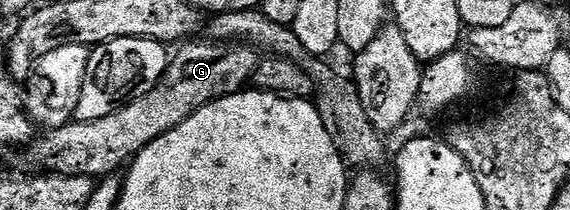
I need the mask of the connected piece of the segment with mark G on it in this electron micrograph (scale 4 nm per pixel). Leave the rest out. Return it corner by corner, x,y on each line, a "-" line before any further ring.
196,39
194,42
183,42
167,61
167,68
162,78
157,83
138,94
131,96
126,103
104,117
92,121
79,121
74,118
67,121
59,128
52,128
38,140
32,139
26,145
23,160
28,164
28,169
39,174
54,174
56,176
89,176
102,178
116,173
128,162
135,159
135,155
143,148
148,148
157,138
161,138
169,130
173,130
190,118
197,110
215,100
231,96
235,92
242,92
252,83
255,71
261,56
250,44
233,44
230,42
210,42

